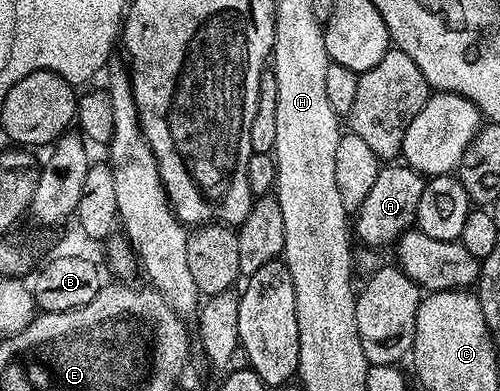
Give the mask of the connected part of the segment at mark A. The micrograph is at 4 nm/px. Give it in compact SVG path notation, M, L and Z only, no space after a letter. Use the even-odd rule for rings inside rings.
M396 165L381 166L373 188L370 193L366 193L362 205L354 211L355 238L359 242L361 239L368 247L391 248L416 222L418 200L422 198L425 176L407 165L392 166Z

